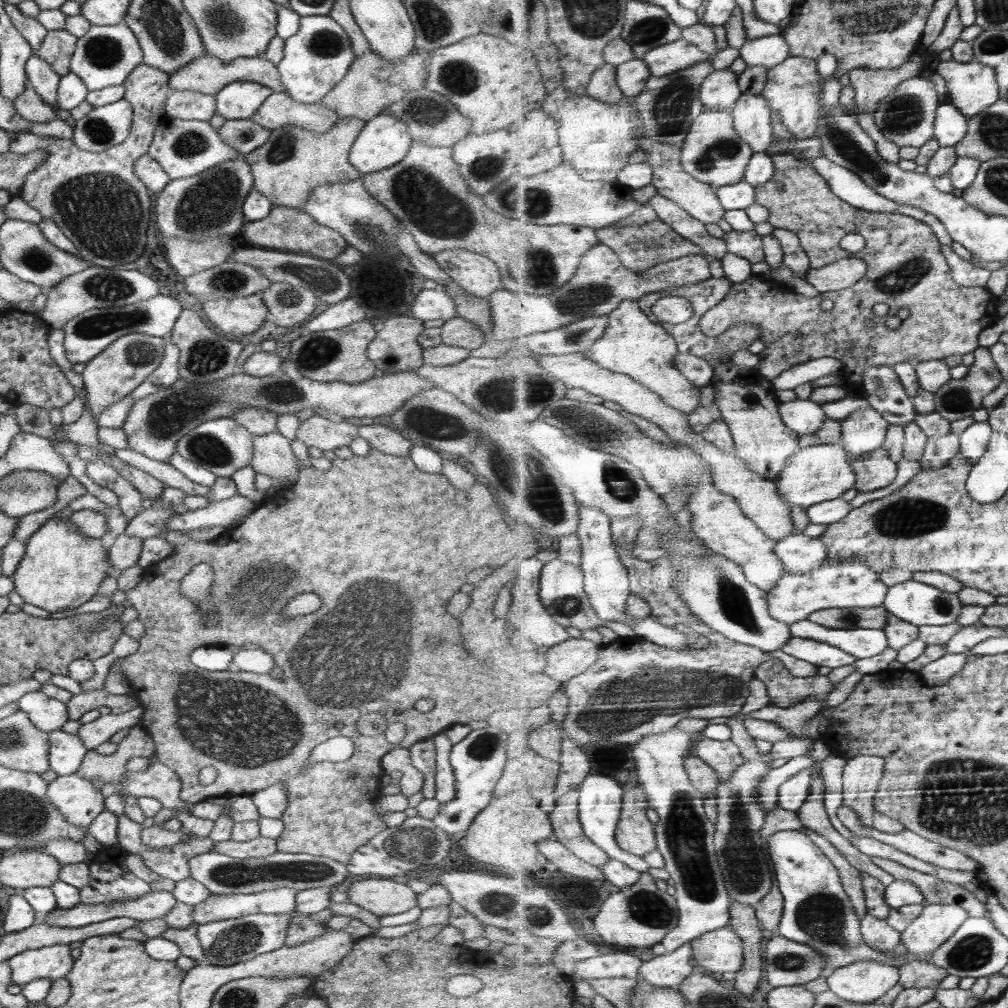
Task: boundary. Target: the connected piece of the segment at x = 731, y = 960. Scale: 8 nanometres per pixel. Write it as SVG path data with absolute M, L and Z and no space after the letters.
M731 925L709 932L691 943L698 969L715 975L737 974L746 964L745 939Z

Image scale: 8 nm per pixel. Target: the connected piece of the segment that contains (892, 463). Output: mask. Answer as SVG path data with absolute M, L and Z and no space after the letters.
M884 446L875 450L867 457L853 463L857 471L858 491L874 491L893 486L897 481L900 462L892 457L890 451Z

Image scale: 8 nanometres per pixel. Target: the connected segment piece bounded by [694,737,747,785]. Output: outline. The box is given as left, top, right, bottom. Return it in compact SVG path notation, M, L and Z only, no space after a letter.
M704 737L697 742L694 752L718 771L721 776L721 785L727 784L738 768L747 763L741 746L732 739L722 741Z

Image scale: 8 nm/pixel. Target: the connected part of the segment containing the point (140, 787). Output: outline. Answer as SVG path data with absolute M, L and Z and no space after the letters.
M154 762L146 770L128 771L121 782L121 788L112 783L104 783L101 793L106 798L123 790L126 794L154 798L164 808L192 808L194 804L181 799L181 788L180 775L174 769Z

